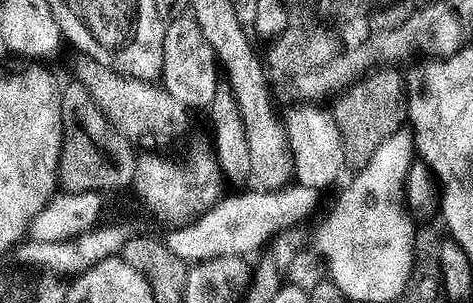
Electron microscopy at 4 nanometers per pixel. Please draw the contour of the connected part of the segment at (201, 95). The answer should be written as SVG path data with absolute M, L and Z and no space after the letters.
M191 16L167 22L166 28L161 75L163 89L167 90L169 96L173 96L173 100L177 100L184 108L191 106L207 108L213 100L214 88L221 79L221 70L217 65L213 48L209 48L209 40L205 40L205 32L201 32L201 28Z

